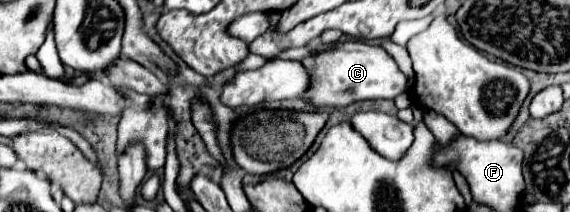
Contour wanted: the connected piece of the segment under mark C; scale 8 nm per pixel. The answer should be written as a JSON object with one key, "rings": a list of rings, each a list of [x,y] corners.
{"rings":[[[344,40],[328,50],[314,52],[302,60],[310,72],[310,88],[306,88],[306,102],[314,108],[342,108],[352,102],[396,98],[406,91],[407,78],[390,54],[380,46],[360,40]]]}

